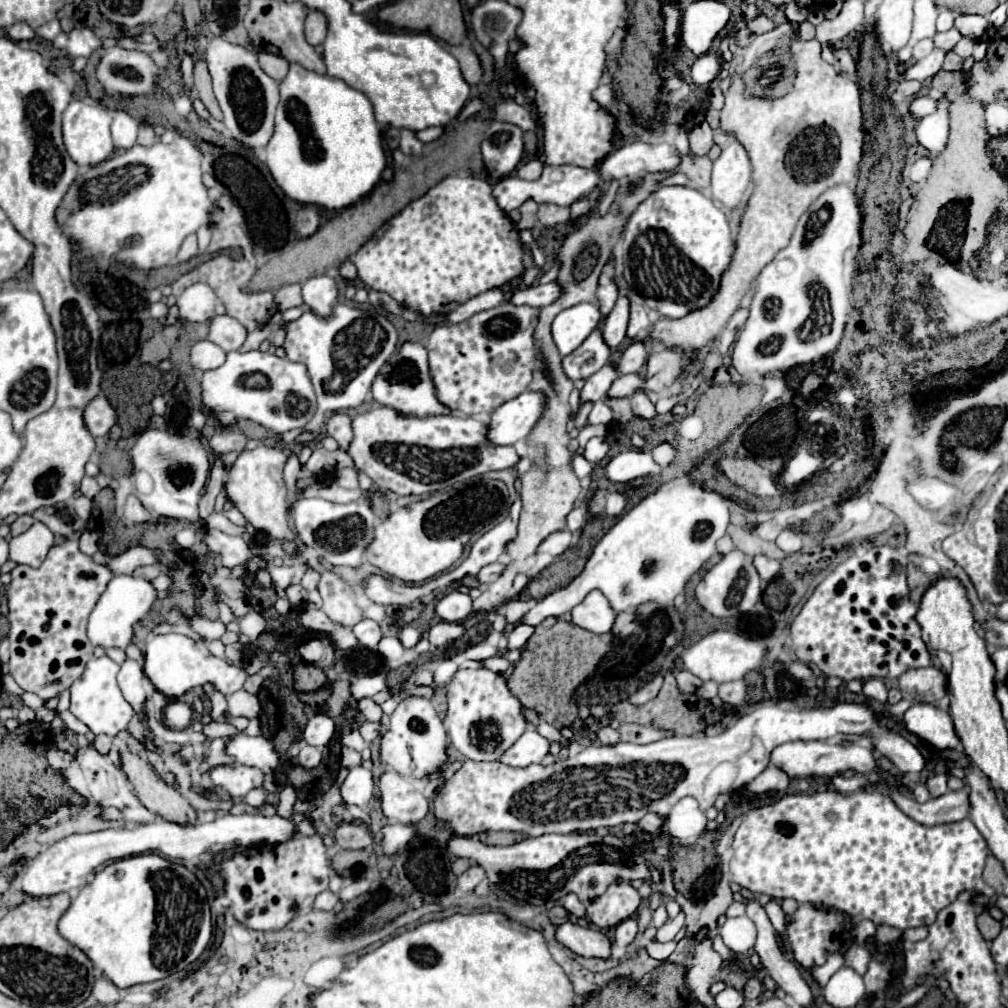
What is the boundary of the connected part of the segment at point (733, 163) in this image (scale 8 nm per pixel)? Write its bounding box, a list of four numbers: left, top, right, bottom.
[713,139,753,209]

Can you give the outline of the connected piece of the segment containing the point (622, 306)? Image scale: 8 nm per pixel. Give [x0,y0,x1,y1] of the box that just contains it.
[601,295,629,351]

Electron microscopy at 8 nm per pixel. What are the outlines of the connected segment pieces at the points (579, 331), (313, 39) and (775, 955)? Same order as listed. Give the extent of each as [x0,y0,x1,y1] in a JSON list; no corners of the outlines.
[[553,303,601,357],[305,11,327,45],[747,899,813,1007]]

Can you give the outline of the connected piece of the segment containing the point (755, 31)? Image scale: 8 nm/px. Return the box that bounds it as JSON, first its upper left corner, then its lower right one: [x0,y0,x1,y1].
[747,15,775,35]

